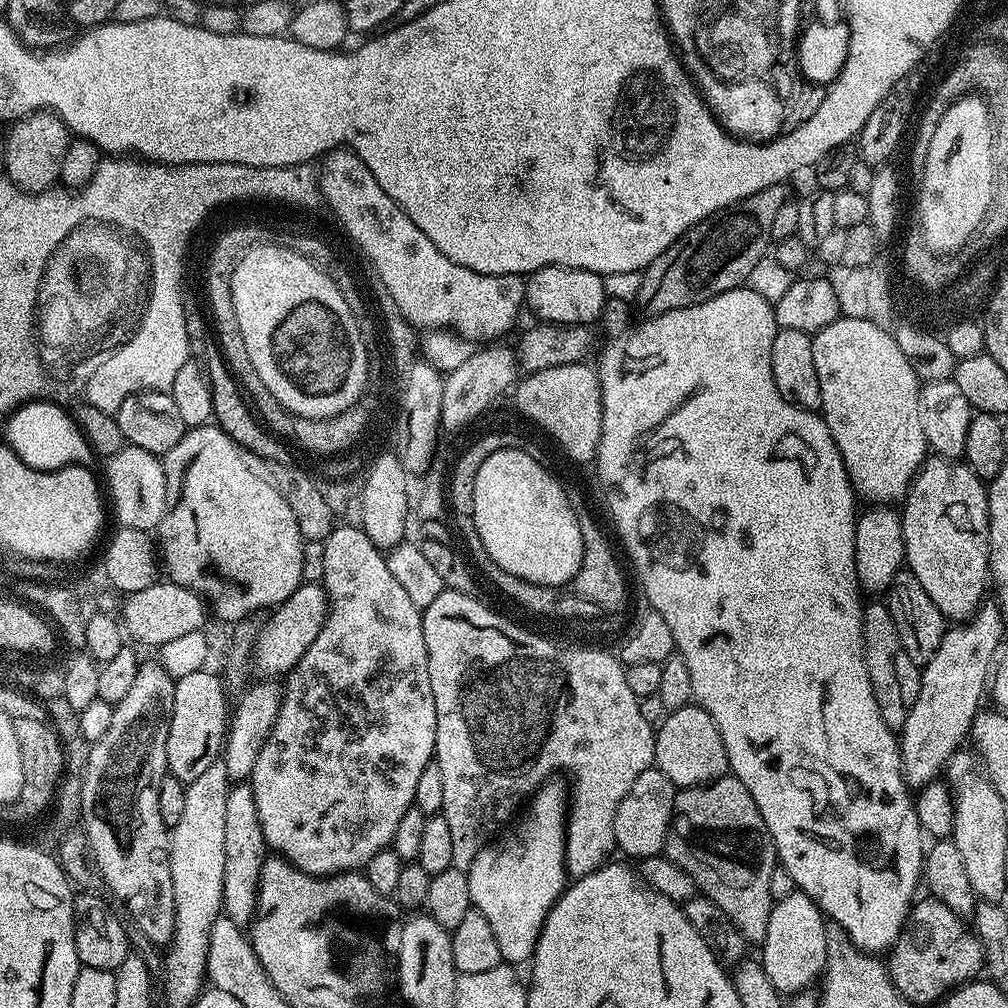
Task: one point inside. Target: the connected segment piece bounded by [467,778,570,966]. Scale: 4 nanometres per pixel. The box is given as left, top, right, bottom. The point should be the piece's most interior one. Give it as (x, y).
(514, 882)

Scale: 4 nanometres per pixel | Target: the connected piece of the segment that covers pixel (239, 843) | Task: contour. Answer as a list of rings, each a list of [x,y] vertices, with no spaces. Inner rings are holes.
[[[236,782],[226,794],[226,823],[222,851],[226,853],[226,870],[222,870],[223,915],[240,928],[247,929],[256,916],[256,895],[260,889],[260,875],[266,859],[266,845],[258,810],[254,806],[251,783]]]

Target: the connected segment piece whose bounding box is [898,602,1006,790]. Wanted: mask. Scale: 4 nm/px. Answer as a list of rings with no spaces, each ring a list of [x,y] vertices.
[[[981,603],[969,620],[945,631],[938,650],[934,650],[934,658],[923,665],[918,698],[914,698],[914,707],[898,732],[902,774],[909,789],[919,790],[931,784],[945,771],[951,756],[965,747],[972,719],[981,711],[980,699],[985,699],[990,684],[994,657],[1002,648],[1004,624],[1006,617],[1000,613],[999,604]]]

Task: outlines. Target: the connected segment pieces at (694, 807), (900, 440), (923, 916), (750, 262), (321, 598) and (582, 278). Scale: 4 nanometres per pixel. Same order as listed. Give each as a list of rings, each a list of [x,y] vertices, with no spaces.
[[[725,774],[709,784],[679,789],[663,855],[670,857],[677,866],[686,870],[686,874],[690,874],[699,895],[710,898],[710,902],[714,902],[714,906],[718,906],[718,910],[722,910],[722,914],[734,922],[745,941],[763,941],[766,922],[770,922],[770,910],[774,903],[770,894],[770,874],[774,874],[778,866],[778,857],[772,845],[772,835],[766,830],[766,822],[762,822],[762,814],[758,814],[758,806],[754,806],[750,790],[742,786],[740,779]]]
[[[845,316],[830,322],[813,335],[812,349],[820,387],[819,411],[838,446],[838,454],[842,454],[852,491],[857,497],[864,499],[865,496],[868,502],[876,506],[892,506],[903,501],[930,449],[920,417],[922,381],[910,366],[906,354],[898,350],[895,335],[871,322]]]
[[[931,898],[917,899],[895,944],[886,956],[888,976],[914,1006],[935,1005],[945,994],[969,983],[985,971],[984,947],[979,936],[950,906]]]
[[[787,183],[766,186],[766,190],[758,190],[758,194],[750,194],[738,202],[734,202],[698,222],[690,230],[686,230],[670,247],[643,271],[641,289],[635,297],[635,303],[645,308],[645,313],[659,314],[689,308],[695,304],[706,302],[718,294],[726,294],[726,290],[741,287],[747,281],[750,270],[770,252],[770,233],[772,223],[783,204],[789,203]]]
[[[301,582],[298,590],[294,590],[294,594],[290,594],[290,598],[286,598],[286,602],[278,605],[269,616],[272,617],[265,622],[264,629],[261,627],[256,633],[254,664],[264,671],[261,673],[265,677],[280,678],[292,671],[302,654],[310,650],[310,642],[318,638],[318,630],[322,630],[328,617],[328,595],[319,583]]]
[[[561,264],[539,268],[527,277],[524,285],[524,303],[527,311],[536,315],[537,321],[546,324],[595,325],[595,320],[605,315],[606,295],[604,277],[598,272],[581,268],[563,268]]]

